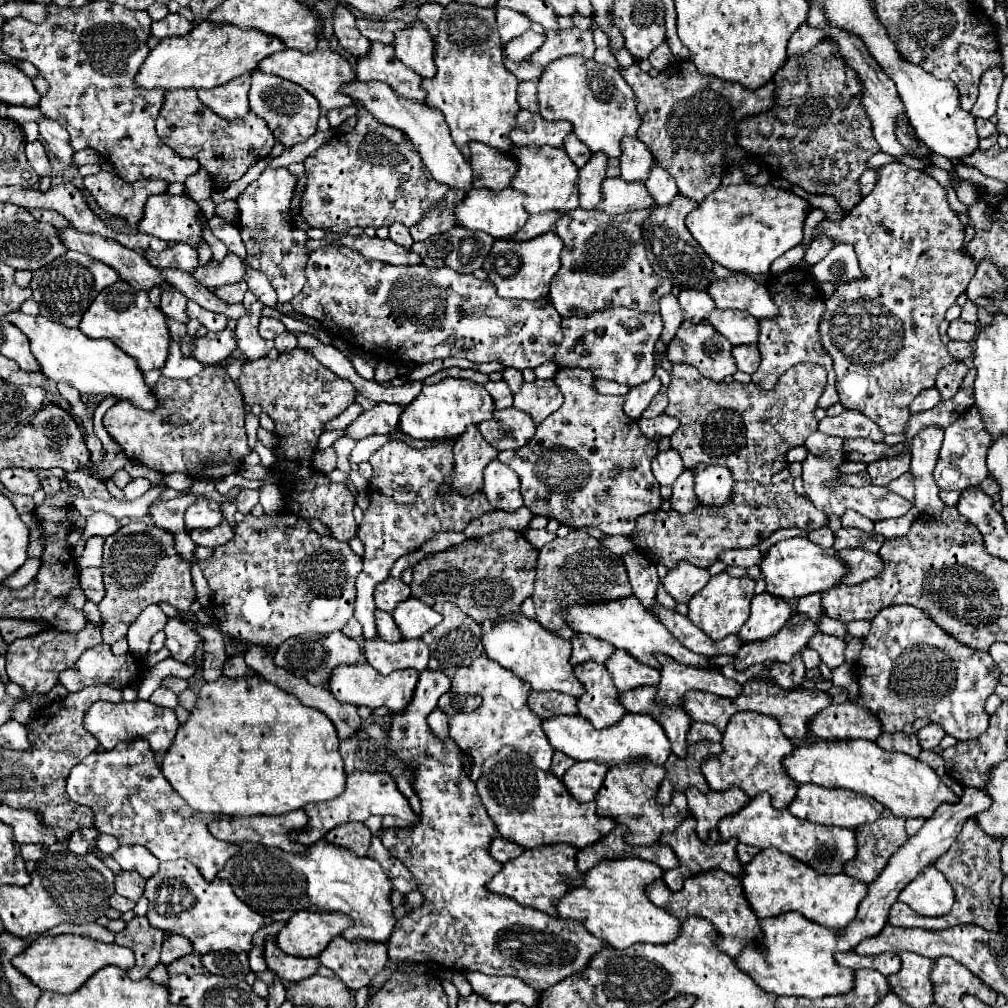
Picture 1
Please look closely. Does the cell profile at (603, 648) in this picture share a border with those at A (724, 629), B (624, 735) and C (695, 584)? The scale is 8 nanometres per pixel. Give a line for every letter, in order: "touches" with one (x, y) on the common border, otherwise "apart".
A: apart
B: apart
C: apart

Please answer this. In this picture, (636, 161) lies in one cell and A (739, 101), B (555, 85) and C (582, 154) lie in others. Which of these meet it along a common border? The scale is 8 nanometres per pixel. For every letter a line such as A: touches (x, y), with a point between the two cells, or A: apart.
A: touches (646, 146)
B: touches (620, 143)
C: apart

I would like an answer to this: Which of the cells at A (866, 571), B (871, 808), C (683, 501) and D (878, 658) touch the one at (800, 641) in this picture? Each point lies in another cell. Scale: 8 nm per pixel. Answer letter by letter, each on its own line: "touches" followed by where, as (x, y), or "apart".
A: apart
B: apart
C: apart
D: apart

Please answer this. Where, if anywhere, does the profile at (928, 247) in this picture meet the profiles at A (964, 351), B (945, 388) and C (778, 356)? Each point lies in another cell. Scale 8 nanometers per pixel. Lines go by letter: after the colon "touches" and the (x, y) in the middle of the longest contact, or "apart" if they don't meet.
A: touches (949, 352)
B: touches (940, 371)
C: touches (827, 352)

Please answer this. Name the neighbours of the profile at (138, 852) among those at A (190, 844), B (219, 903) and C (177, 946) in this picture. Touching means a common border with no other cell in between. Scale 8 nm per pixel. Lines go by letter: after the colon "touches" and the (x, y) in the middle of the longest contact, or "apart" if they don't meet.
A: touches (142, 846)
B: touches (155, 872)
C: apart

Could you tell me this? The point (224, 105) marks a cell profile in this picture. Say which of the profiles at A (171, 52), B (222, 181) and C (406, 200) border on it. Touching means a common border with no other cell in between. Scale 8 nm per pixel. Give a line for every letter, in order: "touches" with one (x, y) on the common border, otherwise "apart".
A: touches (225, 82)
B: touches (215, 112)
C: apart

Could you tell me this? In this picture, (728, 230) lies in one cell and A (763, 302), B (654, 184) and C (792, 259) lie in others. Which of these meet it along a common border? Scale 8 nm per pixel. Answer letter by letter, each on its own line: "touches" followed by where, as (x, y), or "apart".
A: touches (743, 272)
B: apart
C: touches (782, 255)

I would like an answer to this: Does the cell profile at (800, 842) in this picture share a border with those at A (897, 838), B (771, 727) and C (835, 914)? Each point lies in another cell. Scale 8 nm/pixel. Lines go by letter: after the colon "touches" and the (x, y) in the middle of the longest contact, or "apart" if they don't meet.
A: touches (856, 851)
B: touches (770, 800)
C: touches (800, 861)

